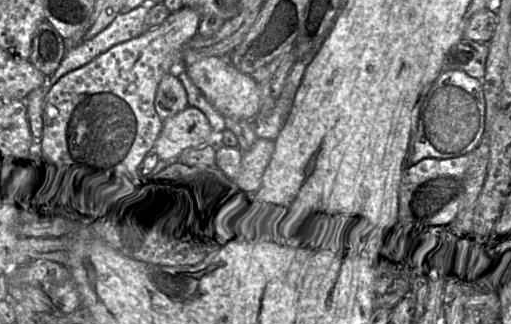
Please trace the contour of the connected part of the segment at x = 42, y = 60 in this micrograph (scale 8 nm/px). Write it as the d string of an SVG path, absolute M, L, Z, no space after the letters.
M43 20L32 39L29 62L49 78L58 69L65 52L62 36L47 20Z

